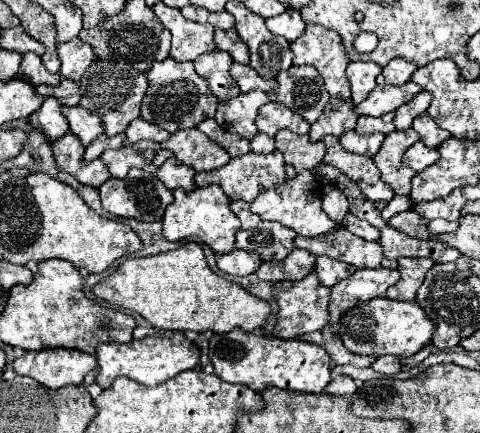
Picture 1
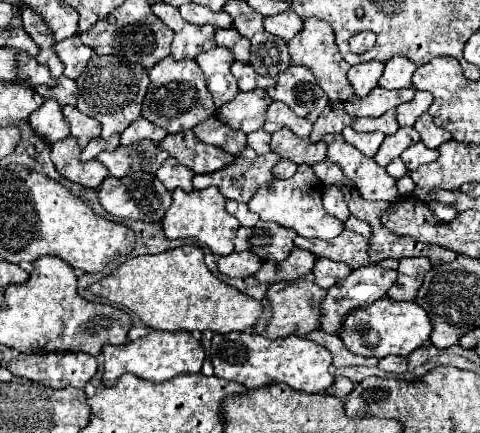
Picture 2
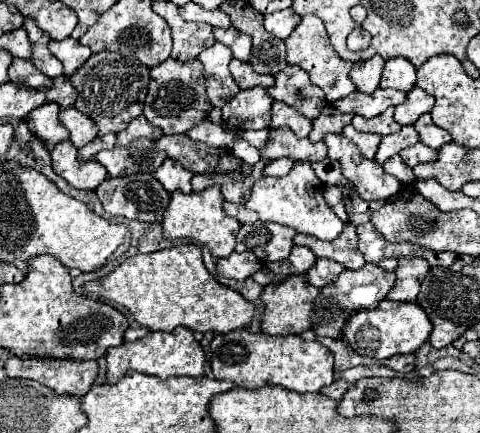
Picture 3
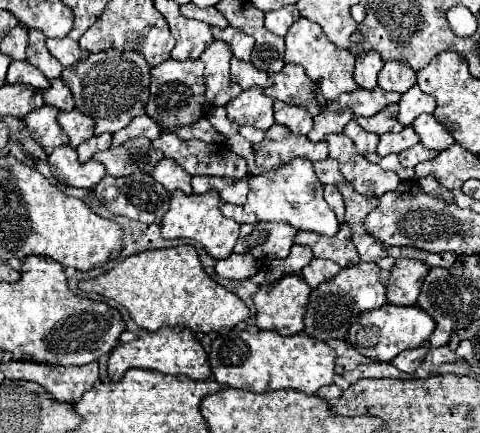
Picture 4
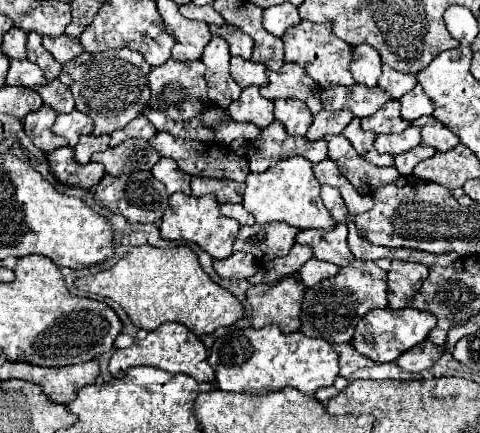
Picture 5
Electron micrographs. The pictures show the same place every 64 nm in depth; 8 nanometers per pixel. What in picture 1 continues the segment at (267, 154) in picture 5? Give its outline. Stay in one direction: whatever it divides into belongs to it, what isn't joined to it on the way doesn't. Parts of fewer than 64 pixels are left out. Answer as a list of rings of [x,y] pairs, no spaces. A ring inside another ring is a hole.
[[[280,130],[276,136],[276,150],[280,150],[284,154],[286,164],[292,164],[296,168],[296,172],[308,168],[316,168],[322,158],[324,158],[324,142],[310,142],[308,136],[298,136],[290,130]]]

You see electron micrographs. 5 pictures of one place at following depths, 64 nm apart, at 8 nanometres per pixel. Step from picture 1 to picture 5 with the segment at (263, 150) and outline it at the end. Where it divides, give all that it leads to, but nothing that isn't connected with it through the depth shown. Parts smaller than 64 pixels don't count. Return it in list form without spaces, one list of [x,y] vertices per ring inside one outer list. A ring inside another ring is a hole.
[[[208,108],[202,116],[198,116],[210,130],[214,130],[214,140],[218,144],[230,146],[232,140],[254,140],[258,136],[258,128],[246,122],[234,122],[224,108]]]

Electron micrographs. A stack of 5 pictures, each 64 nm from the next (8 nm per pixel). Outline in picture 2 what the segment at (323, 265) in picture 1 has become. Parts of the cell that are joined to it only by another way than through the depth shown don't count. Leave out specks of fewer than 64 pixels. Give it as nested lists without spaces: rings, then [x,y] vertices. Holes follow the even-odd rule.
[[[318,258],[312,270],[312,276],[320,288],[330,288],[332,284],[336,284],[336,280],[342,280],[344,276],[348,276],[348,270],[350,268],[346,264],[334,262],[330,258]]]

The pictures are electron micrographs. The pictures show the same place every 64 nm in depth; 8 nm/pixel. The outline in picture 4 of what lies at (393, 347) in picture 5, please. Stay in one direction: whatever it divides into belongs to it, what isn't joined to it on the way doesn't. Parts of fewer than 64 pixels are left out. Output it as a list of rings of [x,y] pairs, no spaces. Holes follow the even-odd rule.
[[[384,304],[382,308],[364,312],[356,318],[356,322],[352,324],[352,330],[348,332],[348,342],[366,358],[372,358],[376,362],[390,362],[400,352],[418,348],[422,342],[426,342],[434,332],[434,328],[436,328],[436,322],[422,308]]]

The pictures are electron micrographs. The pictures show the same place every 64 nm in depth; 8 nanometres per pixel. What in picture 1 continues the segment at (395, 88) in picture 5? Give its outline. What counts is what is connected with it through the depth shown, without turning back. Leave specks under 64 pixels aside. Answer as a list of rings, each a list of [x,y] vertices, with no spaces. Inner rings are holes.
[[[394,58],[394,60],[390,60],[390,62],[384,66],[382,74],[380,74],[376,80],[378,80],[378,84],[402,86],[402,84],[406,84],[406,82],[410,80],[410,76],[414,74],[416,68],[418,68],[418,66],[416,66],[414,62],[410,62],[410,60]]]

